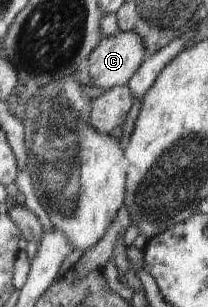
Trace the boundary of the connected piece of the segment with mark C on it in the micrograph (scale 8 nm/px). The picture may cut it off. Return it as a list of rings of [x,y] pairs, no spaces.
[[[120,30],[115,36],[103,37],[88,58],[93,86],[101,90],[125,86],[146,56],[137,32]]]

